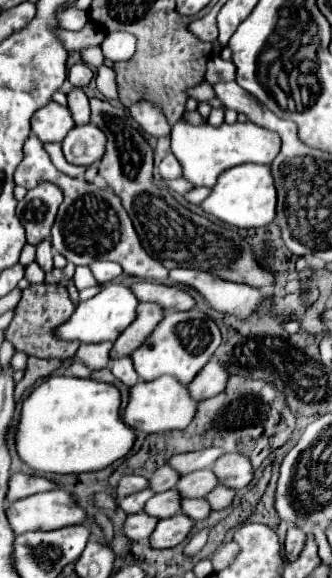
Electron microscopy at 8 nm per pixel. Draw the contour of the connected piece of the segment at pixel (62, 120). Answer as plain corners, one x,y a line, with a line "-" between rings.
51,101
47,107
33,115
33,133
43,143
61,143
65,135
75,127
69,107

